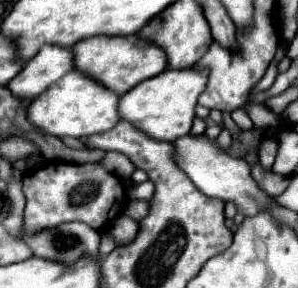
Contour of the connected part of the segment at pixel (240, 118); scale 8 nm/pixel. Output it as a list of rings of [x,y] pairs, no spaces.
[[[237,109],[231,113],[233,121],[243,130],[248,131],[253,128],[253,123],[248,114],[243,109]]]

